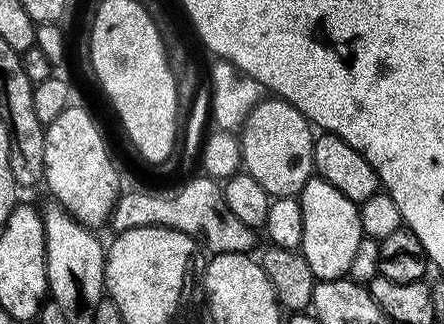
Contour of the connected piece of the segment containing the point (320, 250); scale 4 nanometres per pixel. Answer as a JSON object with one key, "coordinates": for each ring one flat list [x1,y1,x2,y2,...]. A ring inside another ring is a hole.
{"coordinates":[[313,177,298,196,303,218,303,246,301,252,316,280,342,279,352,274,357,249,365,238,359,204,349,201,345,193,337,193,329,181]]}

